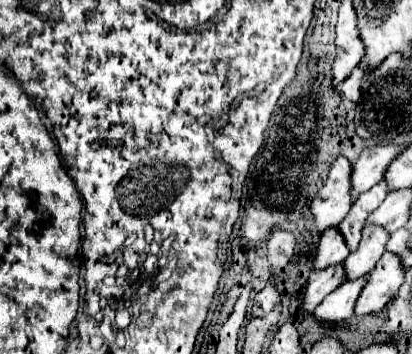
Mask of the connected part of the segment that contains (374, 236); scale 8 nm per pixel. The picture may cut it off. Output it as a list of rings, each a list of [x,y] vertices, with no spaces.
[[[380,225],[364,227],[358,251],[350,253],[344,261],[344,267],[348,267],[348,279],[368,275],[384,255],[388,239],[390,239],[390,233]]]

